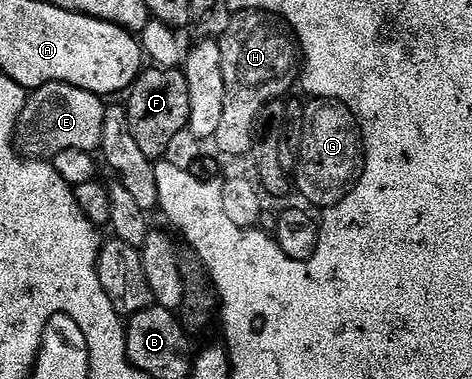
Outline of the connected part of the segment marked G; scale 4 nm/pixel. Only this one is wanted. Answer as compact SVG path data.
M317 99L312 104L309 122L305 125L305 142L301 145L301 162L297 165L297 173L295 169L295 189L310 201L310 206L318 205L318 210L324 211L344 199L357 184L363 168L363 138L357 116L343 102Z

